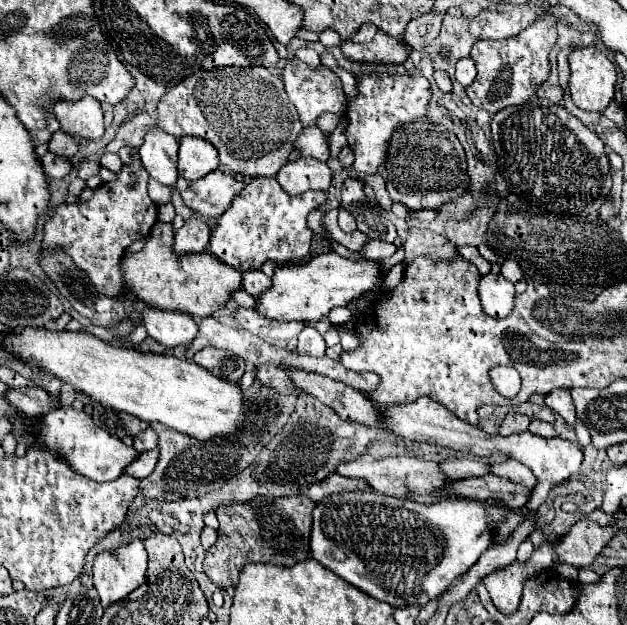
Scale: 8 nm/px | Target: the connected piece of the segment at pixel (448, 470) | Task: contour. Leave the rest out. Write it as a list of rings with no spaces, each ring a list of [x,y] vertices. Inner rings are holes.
[[[445,460],[439,464],[441,472],[445,476],[449,476],[451,480],[463,480],[463,478],[475,478],[475,476],[483,476],[489,472],[489,464],[483,462],[475,462],[475,460]]]

